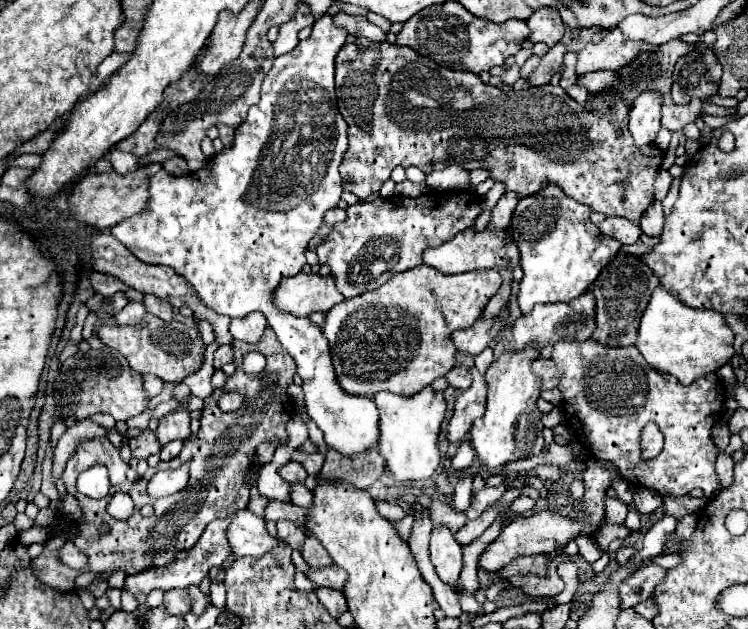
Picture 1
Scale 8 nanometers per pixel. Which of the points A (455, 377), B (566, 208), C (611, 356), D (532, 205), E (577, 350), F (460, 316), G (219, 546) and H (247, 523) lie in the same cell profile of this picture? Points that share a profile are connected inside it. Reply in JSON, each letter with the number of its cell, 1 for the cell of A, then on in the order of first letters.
{"A":1,"B":2,"C":3,"D":2,"E":3,"F":4,"G":5,"H":6}

